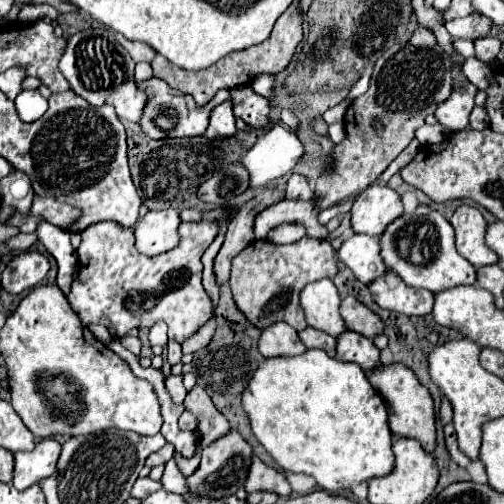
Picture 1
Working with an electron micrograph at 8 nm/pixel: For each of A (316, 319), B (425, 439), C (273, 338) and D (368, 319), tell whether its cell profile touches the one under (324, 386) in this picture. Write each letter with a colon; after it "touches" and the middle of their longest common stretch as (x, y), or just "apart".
A: apart
B: touches (384, 402)
C: touches (286, 355)
D: apart

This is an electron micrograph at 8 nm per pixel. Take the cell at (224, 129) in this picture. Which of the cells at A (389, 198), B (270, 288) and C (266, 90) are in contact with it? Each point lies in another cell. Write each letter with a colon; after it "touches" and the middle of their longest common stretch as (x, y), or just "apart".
A: apart
B: apart
C: apart

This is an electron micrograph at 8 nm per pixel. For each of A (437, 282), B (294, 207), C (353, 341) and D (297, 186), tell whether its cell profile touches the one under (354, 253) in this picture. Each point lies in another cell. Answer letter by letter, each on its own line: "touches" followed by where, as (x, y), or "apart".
A: touches (380, 255)
B: apart
C: apart
D: apart

